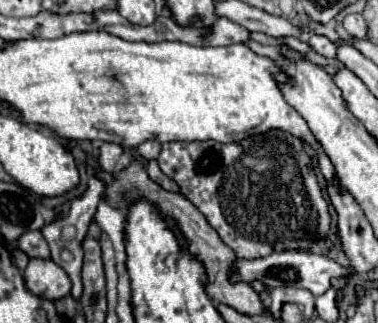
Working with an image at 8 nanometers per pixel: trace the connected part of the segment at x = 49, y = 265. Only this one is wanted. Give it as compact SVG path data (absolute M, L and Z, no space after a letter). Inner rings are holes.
M29 260L23 270L25 288L45 300L59 300L71 292L71 280L53 260Z

